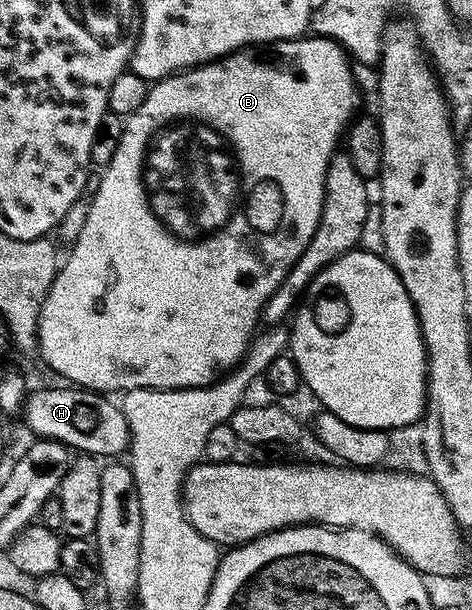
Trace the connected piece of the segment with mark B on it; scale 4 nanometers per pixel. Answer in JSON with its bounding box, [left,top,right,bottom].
[37,39,361,394]

